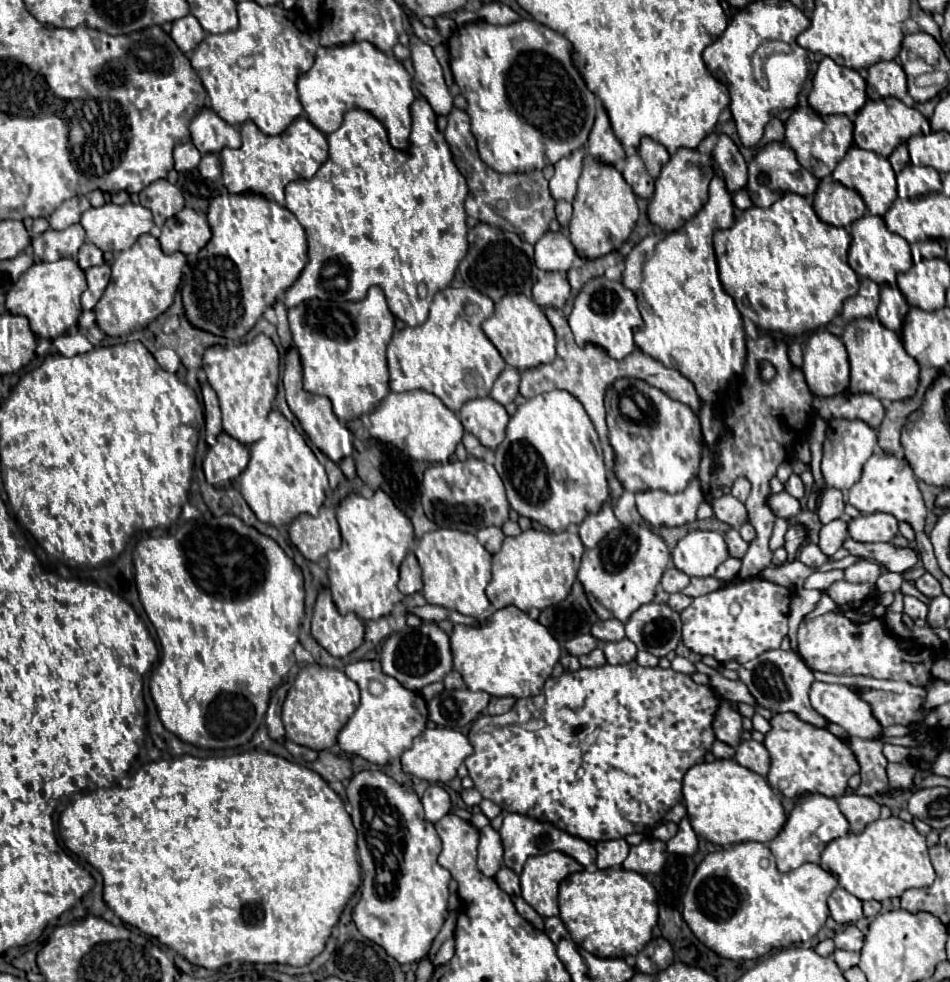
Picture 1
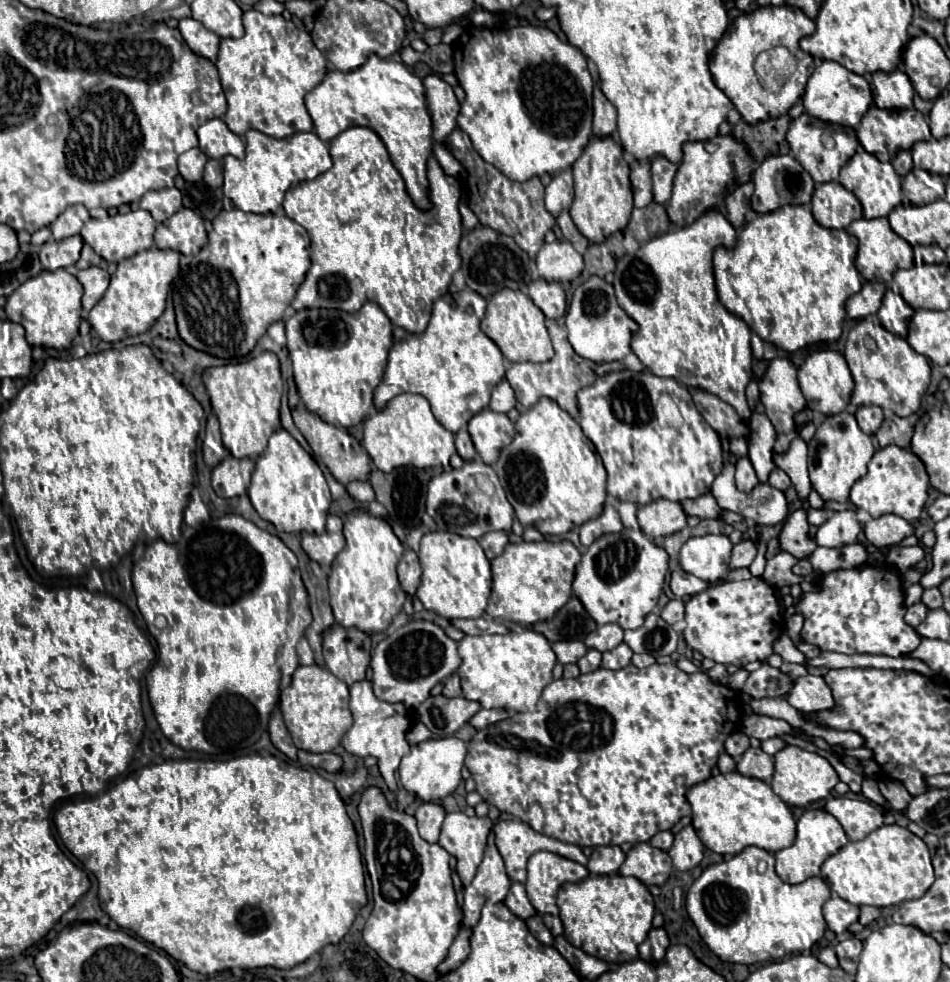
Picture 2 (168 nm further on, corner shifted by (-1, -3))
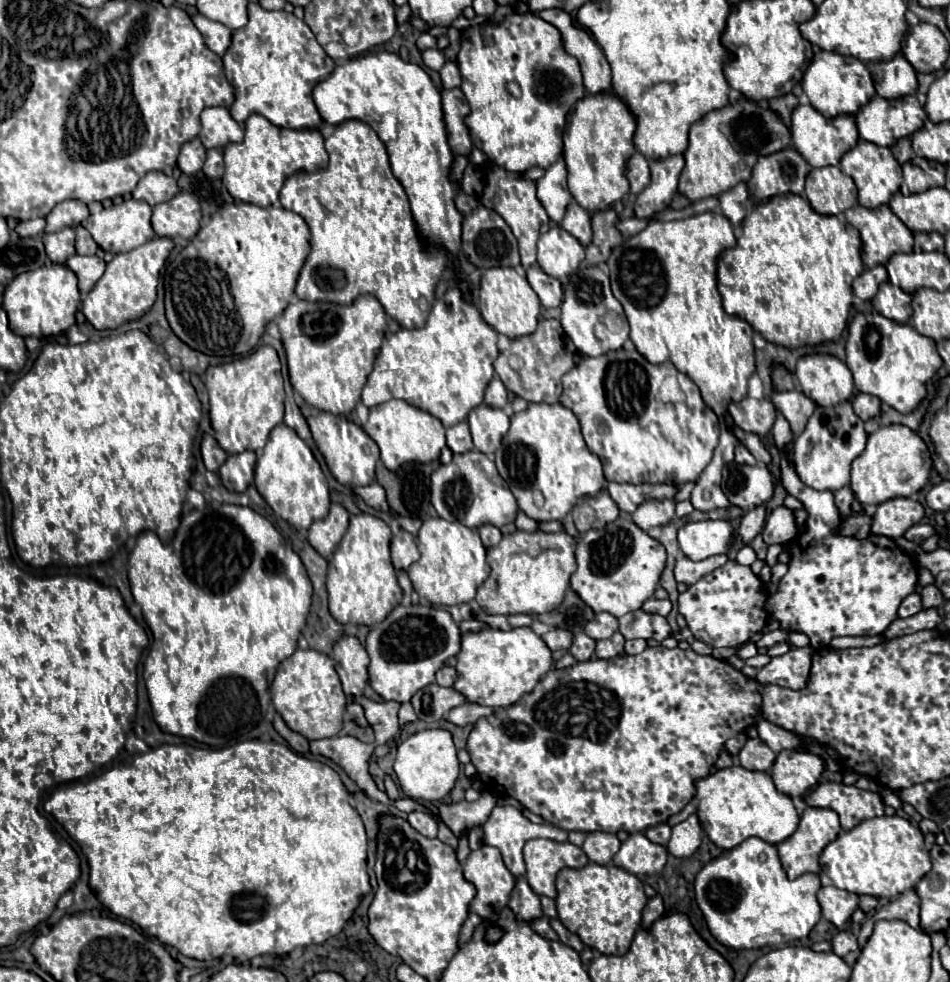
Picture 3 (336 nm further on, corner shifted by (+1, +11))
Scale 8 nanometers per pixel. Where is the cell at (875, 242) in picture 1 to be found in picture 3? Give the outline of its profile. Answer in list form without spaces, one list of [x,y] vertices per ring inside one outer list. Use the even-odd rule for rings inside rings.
[[[855,205],[847,209],[845,213],[847,223],[859,229],[861,241],[863,241],[863,263],[865,267],[875,267],[875,265],[885,265],[891,255],[895,253],[909,253],[913,249],[913,235],[911,231],[903,225],[903,221],[889,209],[889,205],[881,205],[877,209],[865,209],[861,205]]]

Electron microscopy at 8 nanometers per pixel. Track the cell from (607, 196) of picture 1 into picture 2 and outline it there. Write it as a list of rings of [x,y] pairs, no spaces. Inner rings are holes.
[[[593,135],[583,147],[581,157],[573,163],[573,181],[575,181],[575,201],[571,205],[571,217],[589,241],[603,241],[607,235],[621,231],[631,217],[633,193],[629,181],[629,165],[623,159],[621,145],[609,137]]]

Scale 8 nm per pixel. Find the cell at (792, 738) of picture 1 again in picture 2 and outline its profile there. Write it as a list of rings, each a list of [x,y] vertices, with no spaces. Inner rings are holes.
[[[787,745],[775,755],[775,773],[773,773],[771,787],[785,803],[789,803],[789,807],[807,807],[809,803],[827,799],[833,787],[837,785],[837,781],[839,777],[835,769],[831,767],[831,763],[817,753],[809,753],[799,747]]]

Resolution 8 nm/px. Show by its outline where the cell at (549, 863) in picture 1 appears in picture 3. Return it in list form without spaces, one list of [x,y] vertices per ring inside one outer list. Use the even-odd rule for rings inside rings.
[[[531,839],[523,847],[527,873],[525,879],[537,895],[555,899],[555,875],[563,867],[585,867],[587,857],[581,847],[573,843],[557,843],[551,839]]]

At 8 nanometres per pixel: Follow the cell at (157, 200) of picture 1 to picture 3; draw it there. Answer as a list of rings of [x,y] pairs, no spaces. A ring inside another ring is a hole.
[[[149,171],[133,189],[133,199],[147,201],[151,207],[173,199],[179,193],[177,181],[161,171]]]

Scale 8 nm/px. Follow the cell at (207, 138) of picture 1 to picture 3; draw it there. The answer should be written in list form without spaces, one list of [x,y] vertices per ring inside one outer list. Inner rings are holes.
[[[207,107],[201,113],[201,143],[211,149],[221,149],[227,143],[241,143],[243,141],[243,127],[229,115],[225,107]]]

